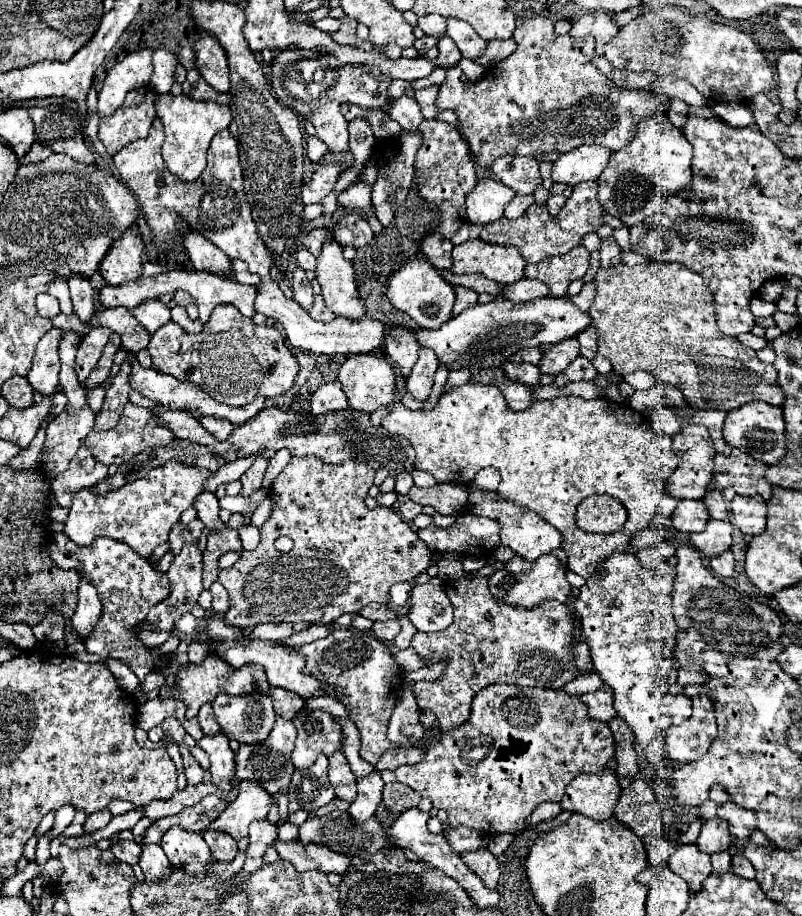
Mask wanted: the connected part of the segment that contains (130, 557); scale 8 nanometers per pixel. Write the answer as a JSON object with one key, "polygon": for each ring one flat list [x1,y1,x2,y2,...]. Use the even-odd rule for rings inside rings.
{"polygon":[[55,533,49,545,49,555,55,561,55,565,59,565,61,569,69,569,69,567,79,569,83,577,91,579,91,583,97,587,99,599,103,601,103,615,95,625,95,633,87,637,85,649,89,653,115,657,123,661,127,667,131,667,133,671,141,671,139,665,149,665,147,671,153,671,155,663,159,661,159,655,151,655,151,649,143,649,135,633,135,623,147,617,151,605,157,605,167,597,169,593,167,577,157,573,147,559,135,557,129,545,105,537,95,539,87,549,79,549,77,545,71,545,71,541,67,541,65,533]]}

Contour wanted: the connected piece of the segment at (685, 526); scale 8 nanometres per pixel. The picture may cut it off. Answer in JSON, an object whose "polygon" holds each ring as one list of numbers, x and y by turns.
{"polygon":[[691,499,691,501,679,501,671,519,673,519,673,527,677,531,695,533,695,531,703,531,707,527,709,513,701,499,697,499,697,501]]}

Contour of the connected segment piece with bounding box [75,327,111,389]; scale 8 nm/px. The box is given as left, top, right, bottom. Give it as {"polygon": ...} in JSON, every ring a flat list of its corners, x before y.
{"polygon":[[95,327,95,329,89,331,89,335,83,337,83,341,79,345,77,361,75,361,75,373,77,373,77,379,79,379,83,389,87,387,89,375,97,367,97,361,99,361,103,349,105,349,105,343,107,343,109,335,111,335,111,329,107,329,107,327]]}

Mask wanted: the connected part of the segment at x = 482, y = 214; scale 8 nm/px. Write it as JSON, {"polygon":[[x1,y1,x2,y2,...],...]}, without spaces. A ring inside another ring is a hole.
{"polygon":[[485,179,475,185,475,189,467,195,467,217,471,223,487,225,505,217,505,207,515,197,515,191,507,189,507,185]]}

